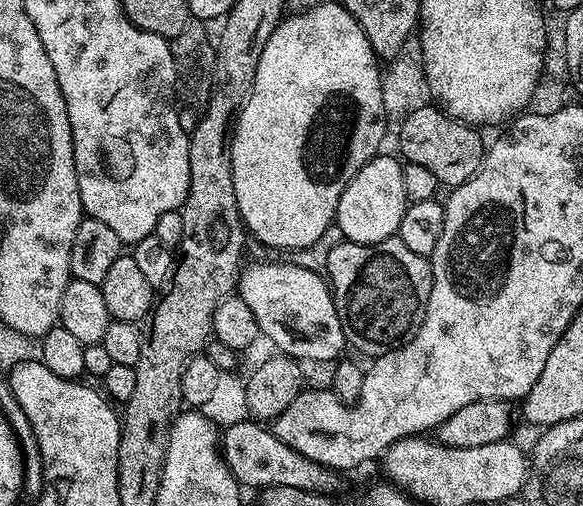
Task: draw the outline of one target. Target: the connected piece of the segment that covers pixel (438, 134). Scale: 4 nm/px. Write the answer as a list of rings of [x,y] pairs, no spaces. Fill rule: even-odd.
[[[429,104],[416,112],[411,112],[399,124],[398,131],[399,157],[404,162],[422,164],[422,168],[434,172],[441,187],[460,186],[466,180],[470,180],[479,170],[480,163],[484,161],[486,142],[480,139],[481,131],[469,126],[467,122],[459,122],[457,118],[452,118],[435,105]]]

